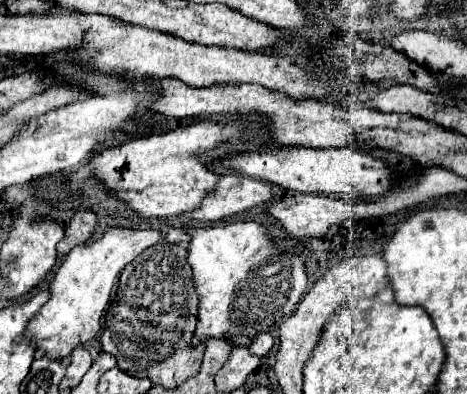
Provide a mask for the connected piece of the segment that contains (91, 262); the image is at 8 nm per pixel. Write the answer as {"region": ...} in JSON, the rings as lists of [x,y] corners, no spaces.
{"region":[[[109,227],[101,239],[73,247],[49,285],[51,299],[29,323],[27,335],[35,339],[35,347],[43,349],[43,353],[49,353],[51,359],[63,359],[77,345],[83,345],[97,337],[101,329],[103,309],[109,303],[111,289],[117,283],[123,267],[161,239],[163,235],[157,229]]]}

